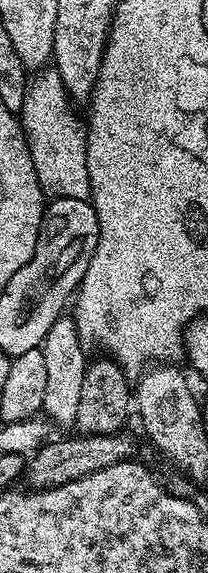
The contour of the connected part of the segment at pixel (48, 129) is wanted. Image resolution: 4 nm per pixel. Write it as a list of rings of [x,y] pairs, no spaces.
[[[46,68],[27,85],[24,106],[19,113],[20,127],[26,135],[30,160],[36,170],[38,189],[46,197],[86,200],[90,184],[86,162],[86,130],[74,114],[73,103],[57,69]]]

